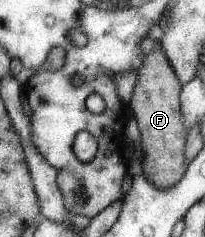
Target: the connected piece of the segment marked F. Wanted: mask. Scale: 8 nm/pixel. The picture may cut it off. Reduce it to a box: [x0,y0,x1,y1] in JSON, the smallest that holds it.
[130,40,188,188]

